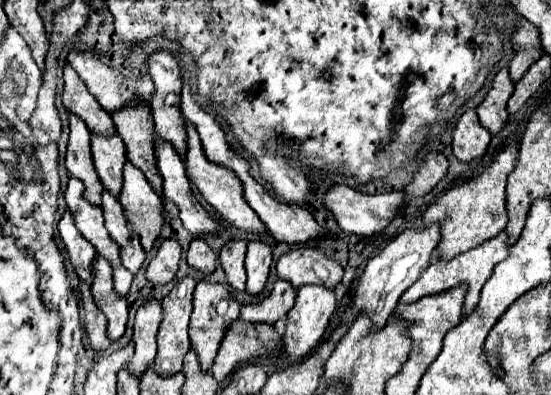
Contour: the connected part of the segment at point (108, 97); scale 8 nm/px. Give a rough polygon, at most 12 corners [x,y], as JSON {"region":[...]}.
{"region":[[70,49],[68,63],[106,111],[140,95],[152,79],[126,79],[94,51]]}

